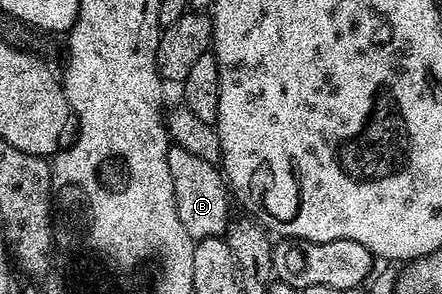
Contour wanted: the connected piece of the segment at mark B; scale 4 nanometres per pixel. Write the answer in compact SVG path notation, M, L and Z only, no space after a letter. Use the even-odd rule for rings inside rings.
M175 144L168 147L168 163L170 164L170 180L174 180L174 211L175 221L190 232L190 236L197 240L201 238L219 238L227 231L230 225L228 218L228 202L230 191L228 183L224 181L221 167L214 163L202 160Z

